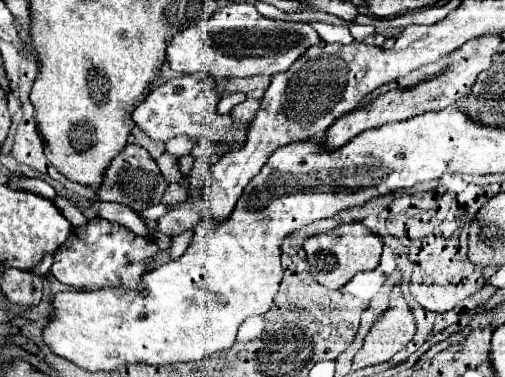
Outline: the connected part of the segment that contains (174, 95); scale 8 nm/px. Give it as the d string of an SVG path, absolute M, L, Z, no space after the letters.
M203 72L179 76L175 80L169 80L161 86L157 86L133 112L133 120L139 128L143 128L153 140L167 142L173 136L187 134L187 136L199 136L199 144L193 148L191 156L207 156L209 160L215 160L213 148L219 142L227 142L231 148L237 148L243 144L245 128L247 124L235 124L229 116L217 114L217 90L215 90L215 78Z

